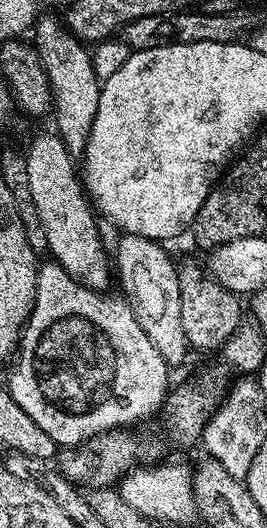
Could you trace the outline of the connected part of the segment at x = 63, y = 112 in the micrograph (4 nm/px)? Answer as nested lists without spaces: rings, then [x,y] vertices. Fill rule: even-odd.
[[[37,17],[34,23],[34,47],[41,58],[41,64],[44,65],[48,86],[52,91],[57,126],[55,129],[69,152],[80,156],[86,148],[94,116],[98,112],[98,96],[102,82],[95,74],[89,47],[79,38],[75,38],[61,19],[59,22],[56,18],[44,17]]]

